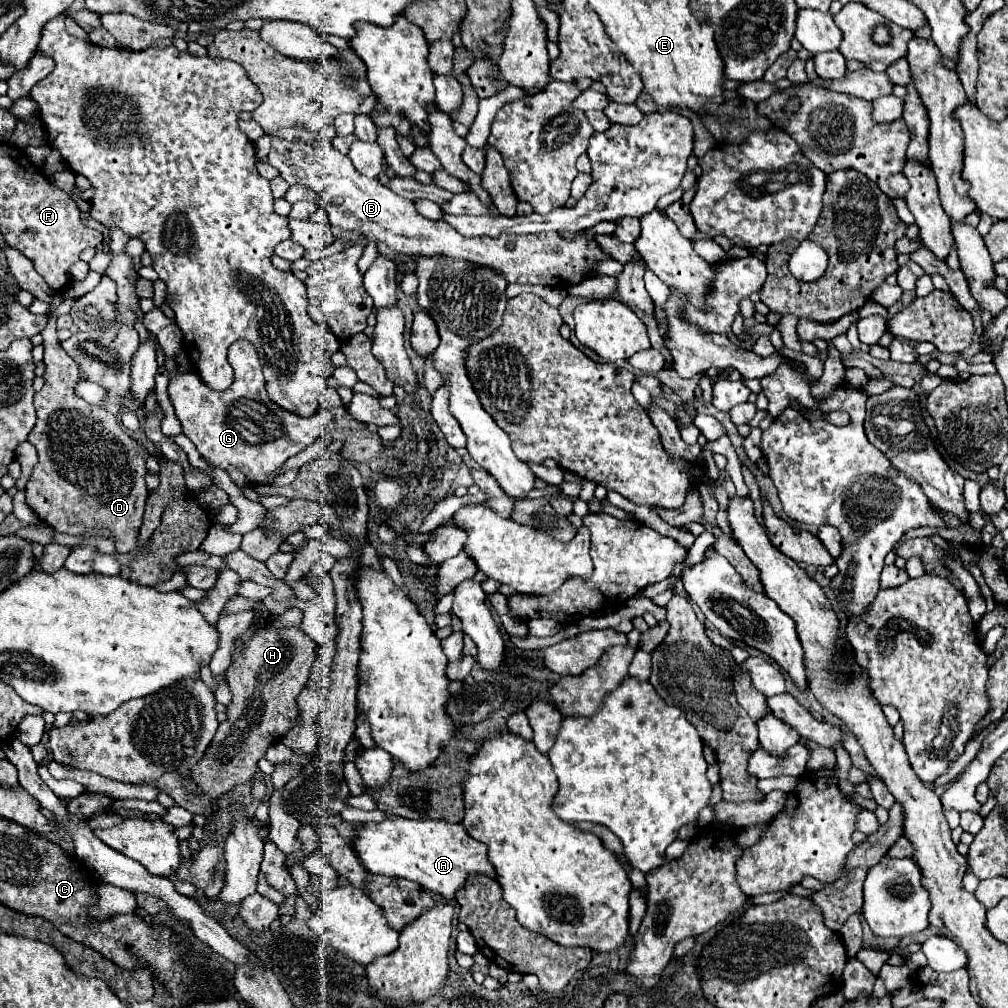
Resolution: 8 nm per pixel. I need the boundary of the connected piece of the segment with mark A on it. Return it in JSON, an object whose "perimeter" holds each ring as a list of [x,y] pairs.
{"perimeter":[[[390,816],[378,824],[364,824],[358,830],[358,838],[352,846],[368,872],[418,882],[424,890],[440,894],[448,900],[456,900],[456,892],[462,890],[462,886],[466,886],[468,878],[474,874],[496,878],[494,866],[490,866],[490,860],[486,858],[486,846],[482,846],[478,840],[472,840],[462,824]]]}

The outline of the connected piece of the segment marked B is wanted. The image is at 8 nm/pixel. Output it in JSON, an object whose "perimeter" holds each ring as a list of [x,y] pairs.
{"perimeter":[[[304,126],[282,128],[276,132],[276,136],[268,136],[272,138],[274,148],[274,152],[268,154],[268,164],[278,168],[280,176],[290,186],[304,186],[314,194],[316,204],[328,212],[334,232],[360,232],[368,240],[384,242],[392,250],[398,250],[406,256],[448,256],[454,260],[466,260],[476,266],[492,268],[510,284],[542,284],[550,288],[574,286],[584,278],[590,278],[598,262],[610,258],[610,254],[602,250],[594,236],[586,236],[586,230],[574,234],[570,240],[558,232],[466,238],[464,234],[458,234],[458,230],[454,230],[450,224],[434,222],[418,214],[412,200],[394,194],[380,180],[370,180],[358,174],[348,154],[334,150],[330,138],[304,130]]]}

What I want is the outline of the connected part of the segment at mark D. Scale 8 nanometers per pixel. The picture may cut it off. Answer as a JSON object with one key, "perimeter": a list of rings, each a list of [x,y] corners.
{"perimeter":[[[50,320],[48,326],[42,330],[44,338],[44,388],[34,396],[36,406],[36,426],[28,434],[28,440],[38,450],[38,464],[32,470],[32,476],[26,484],[26,504],[36,512],[36,516],[58,530],[58,526],[64,526],[62,530],[72,536],[82,536],[90,530],[110,530],[114,532],[114,542],[118,552],[130,552],[136,544],[138,530],[142,526],[142,514],[144,514],[144,502],[148,496],[148,488],[144,482],[146,476],[146,460],[144,456],[134,448],[132,438],[120,428],[118,420],[80,396],[76,396],[74,388],[80,380],[86,380],[86,374],[78,370],[78,364],[60,348],[60,342],[56,338],[56,320]]]}

